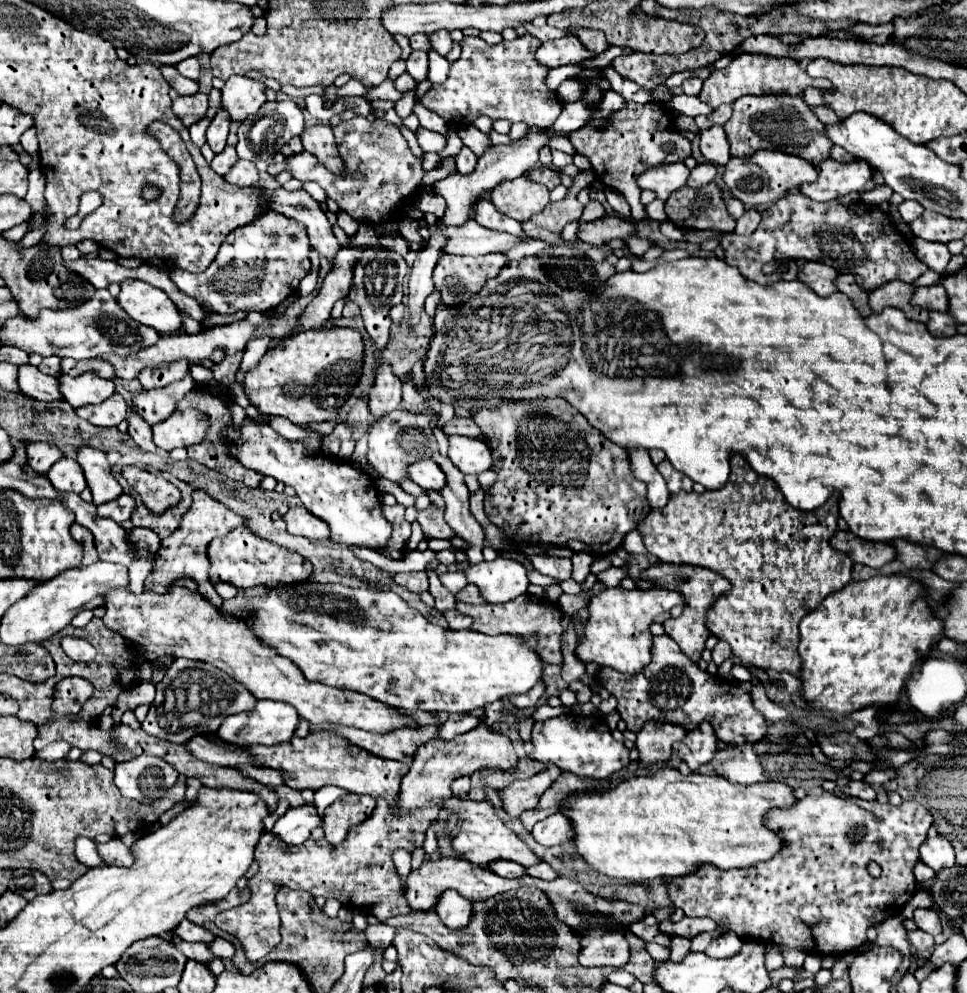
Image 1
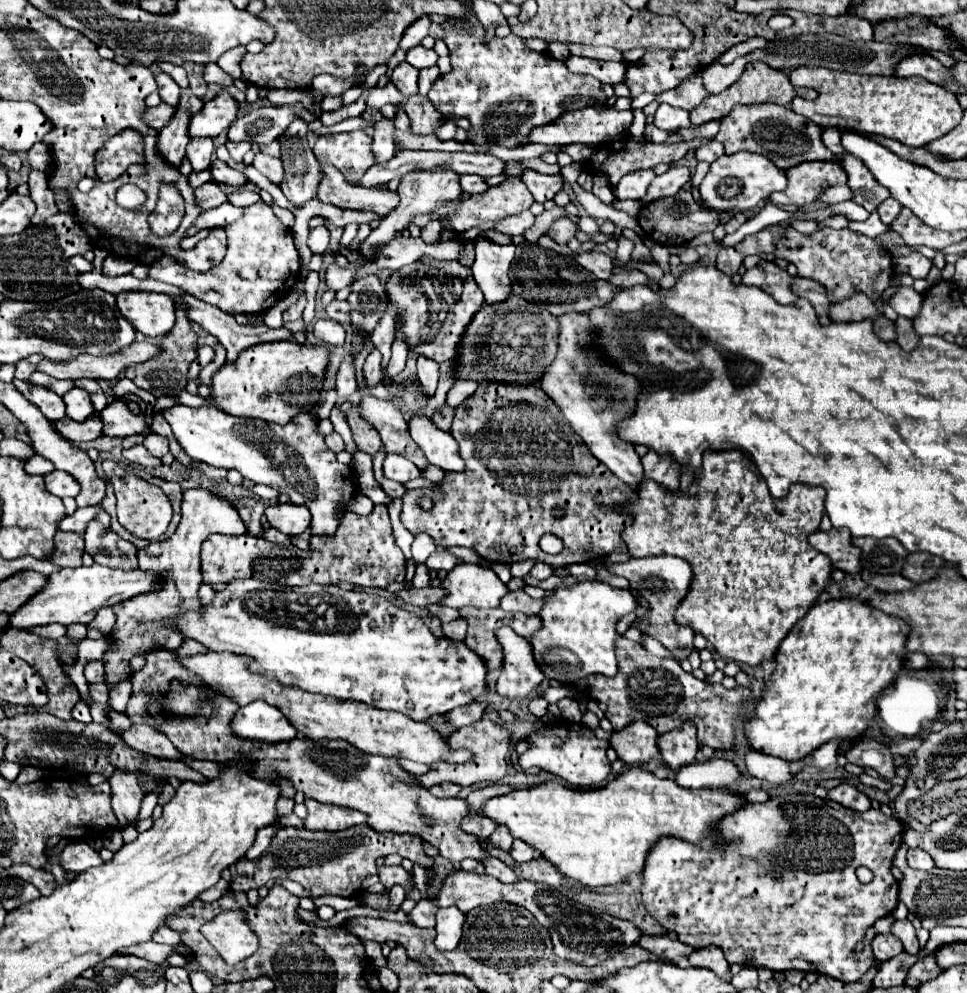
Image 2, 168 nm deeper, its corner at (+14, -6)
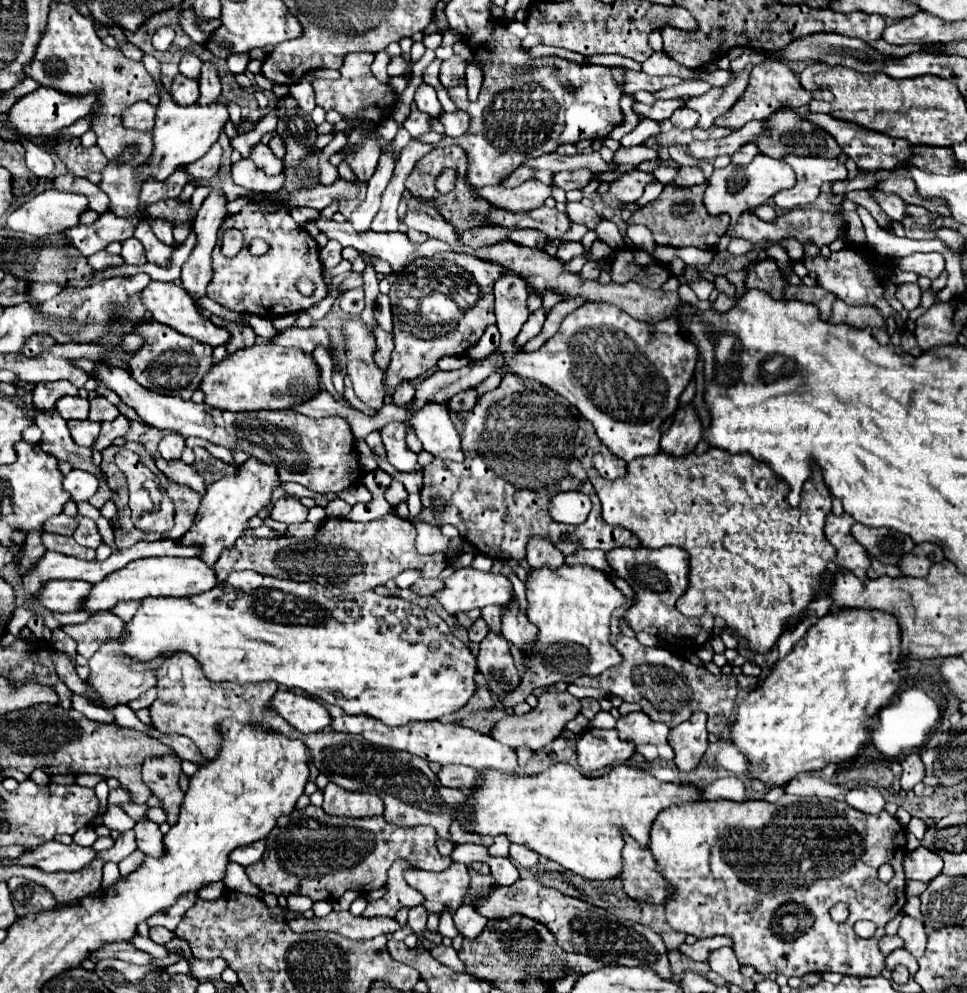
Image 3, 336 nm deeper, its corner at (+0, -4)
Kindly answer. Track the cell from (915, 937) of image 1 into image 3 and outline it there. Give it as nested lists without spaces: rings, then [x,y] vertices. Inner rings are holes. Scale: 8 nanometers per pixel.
[[[884,935],[882,937],[882,941],[878,941],[878,949],[884,953],[884,955],[888,955],[888,953],[892,953],[894,949],[898,949],[898,947],[902,947],[902,941],[900,941],[900,937],[898,935]]]

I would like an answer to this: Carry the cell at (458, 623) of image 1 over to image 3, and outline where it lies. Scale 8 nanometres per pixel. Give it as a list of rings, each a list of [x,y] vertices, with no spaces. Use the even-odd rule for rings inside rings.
[[[478,619],[478,621],[470,627],[470,631],[468,631],[468,637],[470,637],[472,643],[480,643],[486,635],[488,635],[488,625],[486,625],[484,619]]]

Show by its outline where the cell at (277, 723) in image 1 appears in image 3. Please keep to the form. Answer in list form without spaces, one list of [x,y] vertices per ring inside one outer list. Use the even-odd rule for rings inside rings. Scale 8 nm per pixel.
[[[278,689],[272,699],[272,707],[300,733],[324,731],[330,725],[330,713],[326,713],[322,703],[288,689]]]

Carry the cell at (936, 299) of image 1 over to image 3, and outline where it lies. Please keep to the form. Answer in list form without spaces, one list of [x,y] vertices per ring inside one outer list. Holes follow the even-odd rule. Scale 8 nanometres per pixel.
[[[900,285],[896,291],[896,299],[904,305],[906,311],[912,311],[920,305],[920,287],[918,285]]]

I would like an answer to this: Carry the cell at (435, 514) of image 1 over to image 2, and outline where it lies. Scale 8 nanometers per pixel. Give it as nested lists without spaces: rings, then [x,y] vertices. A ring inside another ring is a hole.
[[[480,383],[478,389],[454,409],[452,437],[460,443],[460,455],[466,461],[466,471],[460,475],[448,475],[440,483],[440,491],[412,489],[402,501],[402,525],[412,533],[426,533],[434,539],[436,547],[462,545],[474,549],[482,559],[494,563],[516,563],[522,559],[546,561],[552,567],[564,567],[570,563],[592,563],[608,553],[626,553],[626,545],[620,533],[632,525],[634,515],[620,509],[626,503],[638,499],[638,493],[624,487],[606,465],[602,465],[584,445],[584,441],[572,443],[572,427],[560,407],[538,385],[498,385]],[[422,497],[430,497],[434,507],[430,511],[420,509]],[[562,509],[564,515],[556,517],[552,511]],[[544,533],[552,533],[562,539],[564,549],[558,555],[546,555],[538,541]]]

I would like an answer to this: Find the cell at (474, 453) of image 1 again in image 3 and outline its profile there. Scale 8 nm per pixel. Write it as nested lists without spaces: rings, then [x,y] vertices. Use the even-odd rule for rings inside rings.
[[[438,403],[424,405],[412,415],[410,427],[420,439],[424,451],[432,453],[438,459],[464,461],[458,431],[454,429],[448,417],[448,409],[444,405]]]

